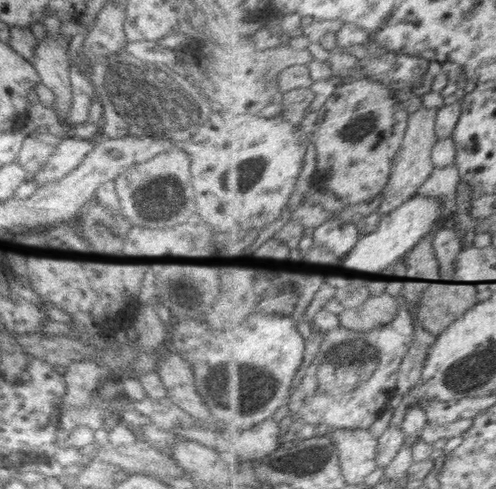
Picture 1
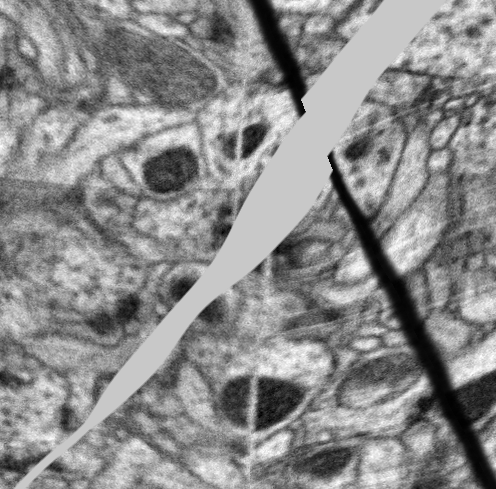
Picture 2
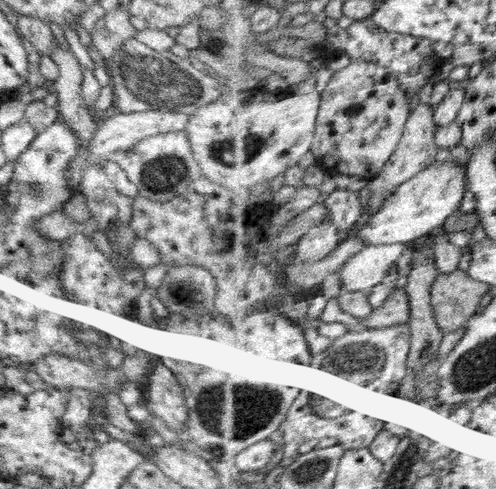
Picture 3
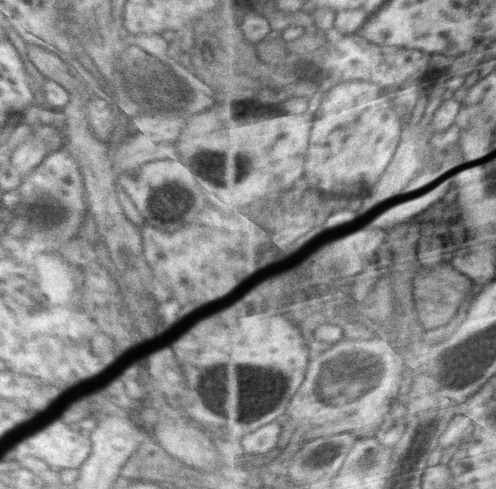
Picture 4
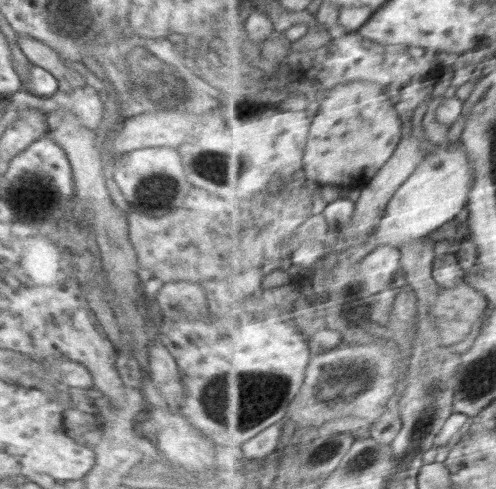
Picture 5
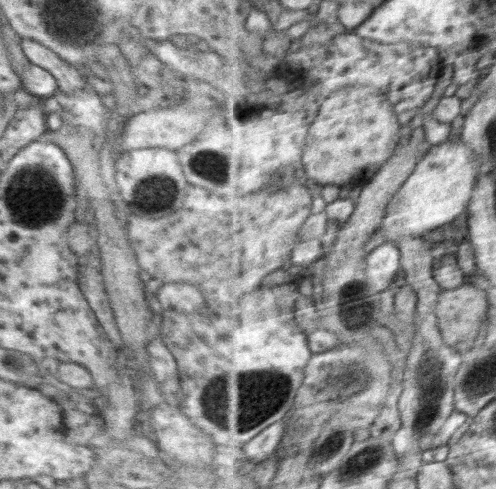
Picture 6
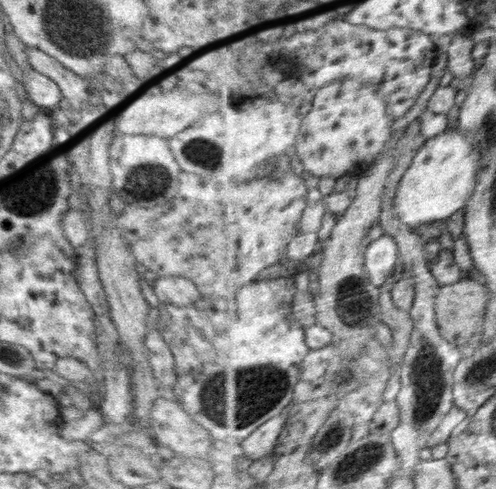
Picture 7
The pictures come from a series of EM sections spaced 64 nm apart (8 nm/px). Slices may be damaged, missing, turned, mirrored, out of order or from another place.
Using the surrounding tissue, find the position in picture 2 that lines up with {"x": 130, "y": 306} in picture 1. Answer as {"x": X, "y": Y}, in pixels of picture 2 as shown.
{"x": 128, "y": 305}

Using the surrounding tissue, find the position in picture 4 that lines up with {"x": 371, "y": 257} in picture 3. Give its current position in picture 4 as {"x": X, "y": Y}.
{"x": 350, "y": 244}

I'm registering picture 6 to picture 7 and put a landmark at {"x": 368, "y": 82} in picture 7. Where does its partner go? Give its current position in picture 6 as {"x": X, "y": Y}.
{"x": 374, "y": 92}

